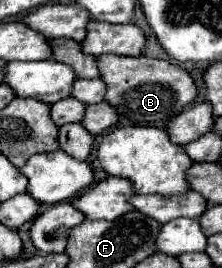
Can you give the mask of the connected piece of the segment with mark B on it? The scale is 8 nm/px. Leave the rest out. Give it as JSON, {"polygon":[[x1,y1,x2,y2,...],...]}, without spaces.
{"polygon":[[103,54,97,58,101,80,107,82,107,102,111,106,117,106,119,110,119,122,117,126,165,126,167,120,181,114,185,106,189,106,199,90,191,78,191,74,171,64,169,60,159,58,147,58,147,56,115,56,115,54]]}

